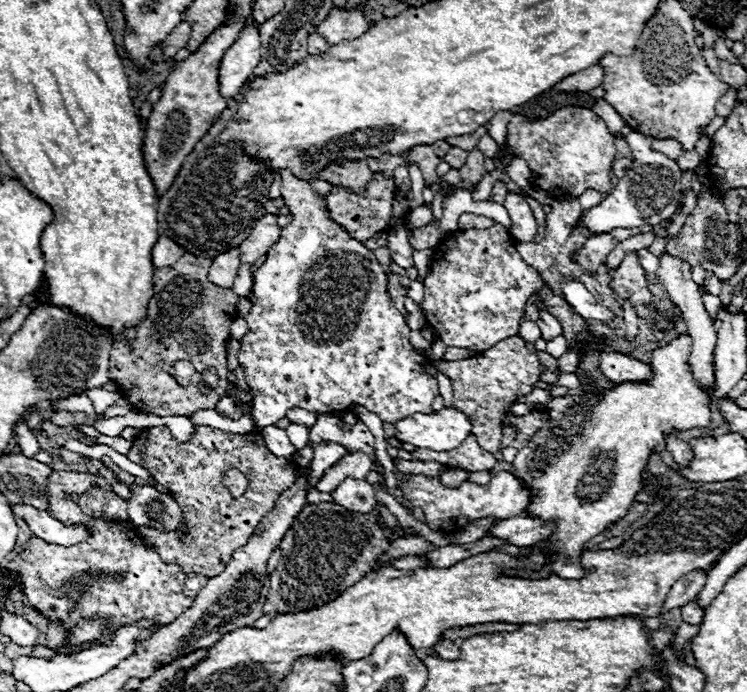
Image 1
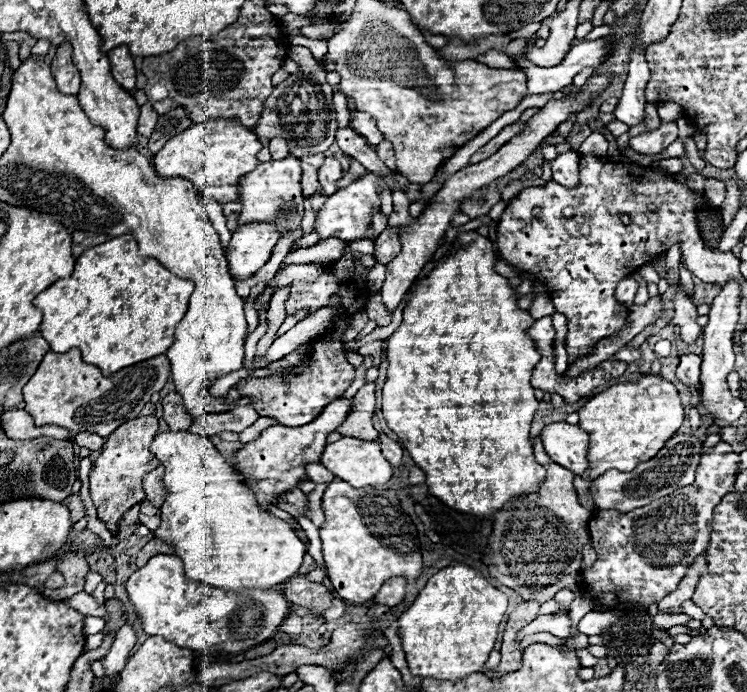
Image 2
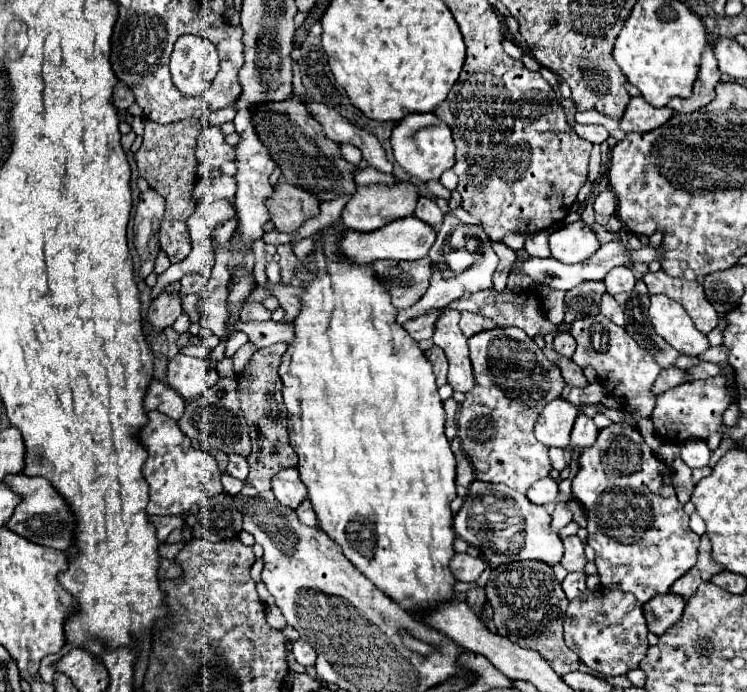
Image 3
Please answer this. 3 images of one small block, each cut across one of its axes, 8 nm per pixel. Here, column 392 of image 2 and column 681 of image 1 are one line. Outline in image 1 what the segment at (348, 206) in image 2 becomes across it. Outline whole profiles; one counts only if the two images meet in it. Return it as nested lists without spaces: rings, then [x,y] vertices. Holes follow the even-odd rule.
[[[632,132],[624,140],[630,144],[632,154],[634,154],[632,170],[624,178],[618,180],[612,194],[608,194],[602,200],[602,204],[582,212],[580,222],[592,234],[604,234],[614,228],[634,228],[642,224],[656,226],[676,212],[678,196],[682,192],[682,186],[680,186],[682,170],[678,168],[678,164],[660,152],[652,152],[650,150],[652,138],[646,138],[644,134]]]

